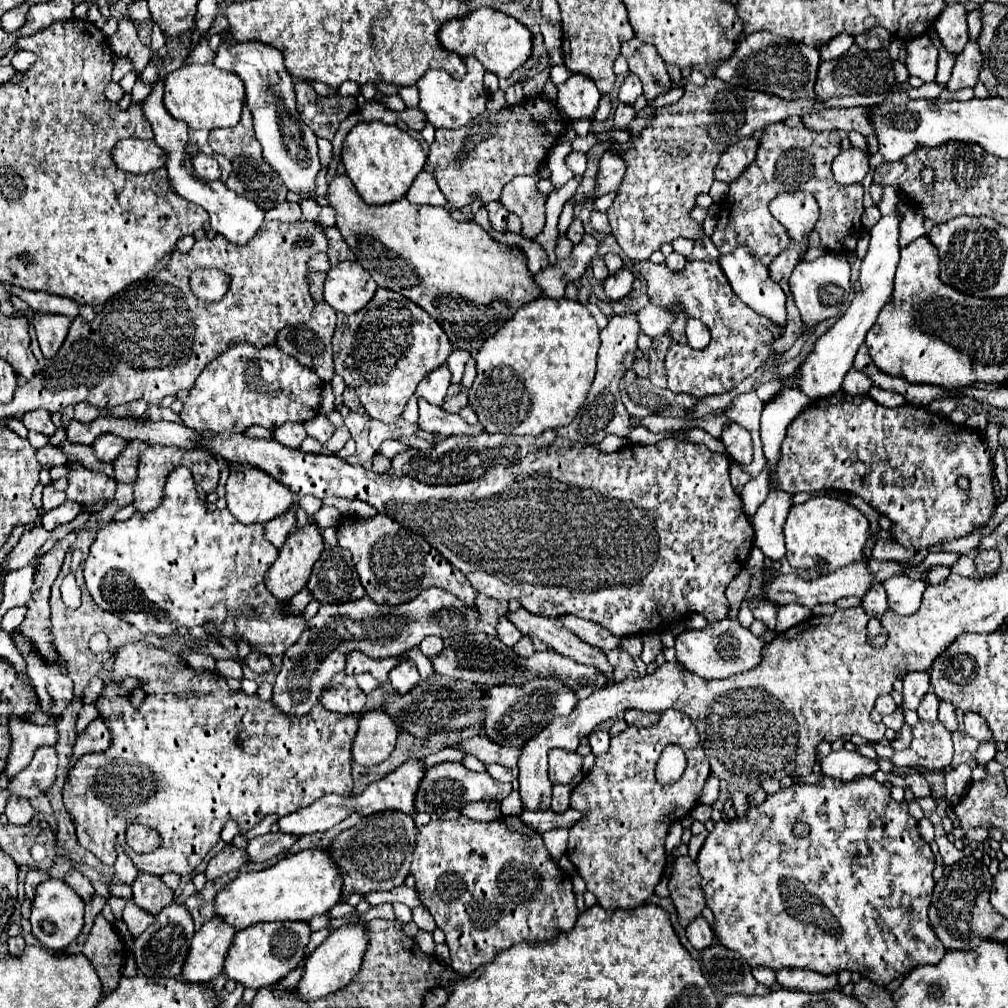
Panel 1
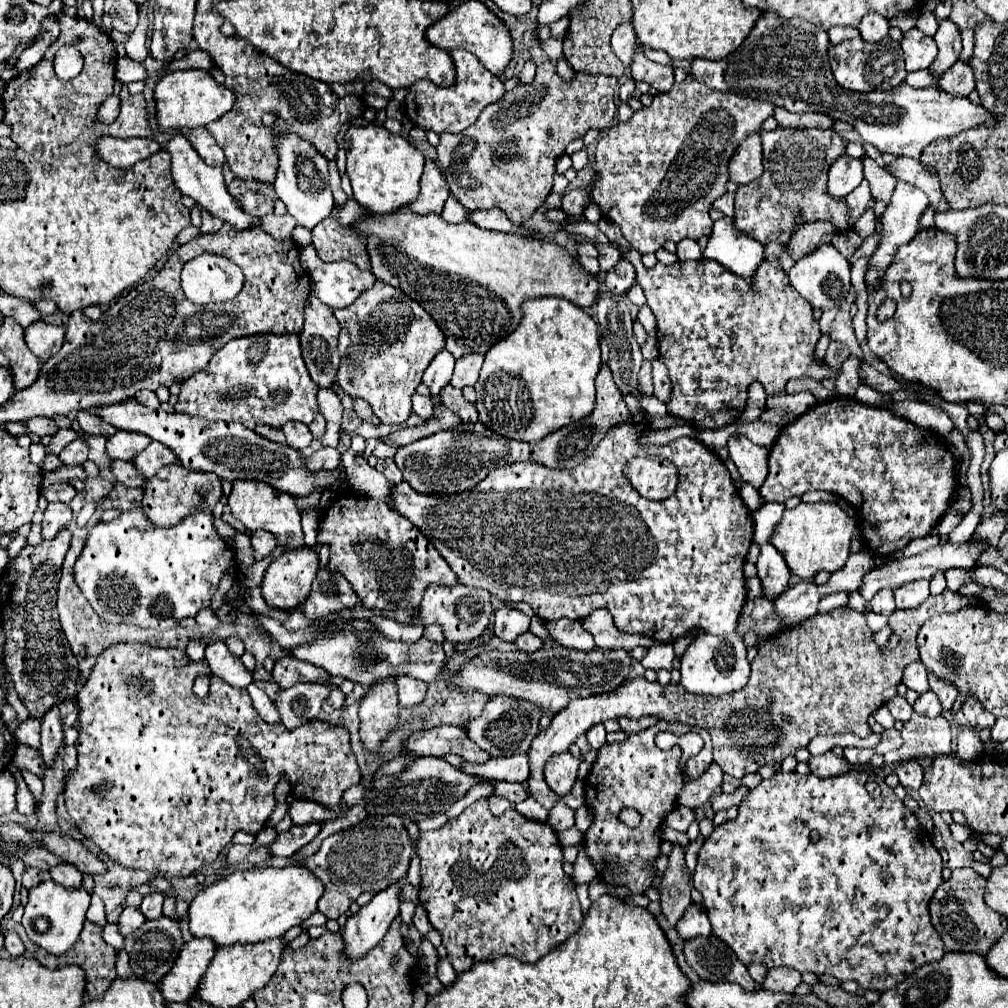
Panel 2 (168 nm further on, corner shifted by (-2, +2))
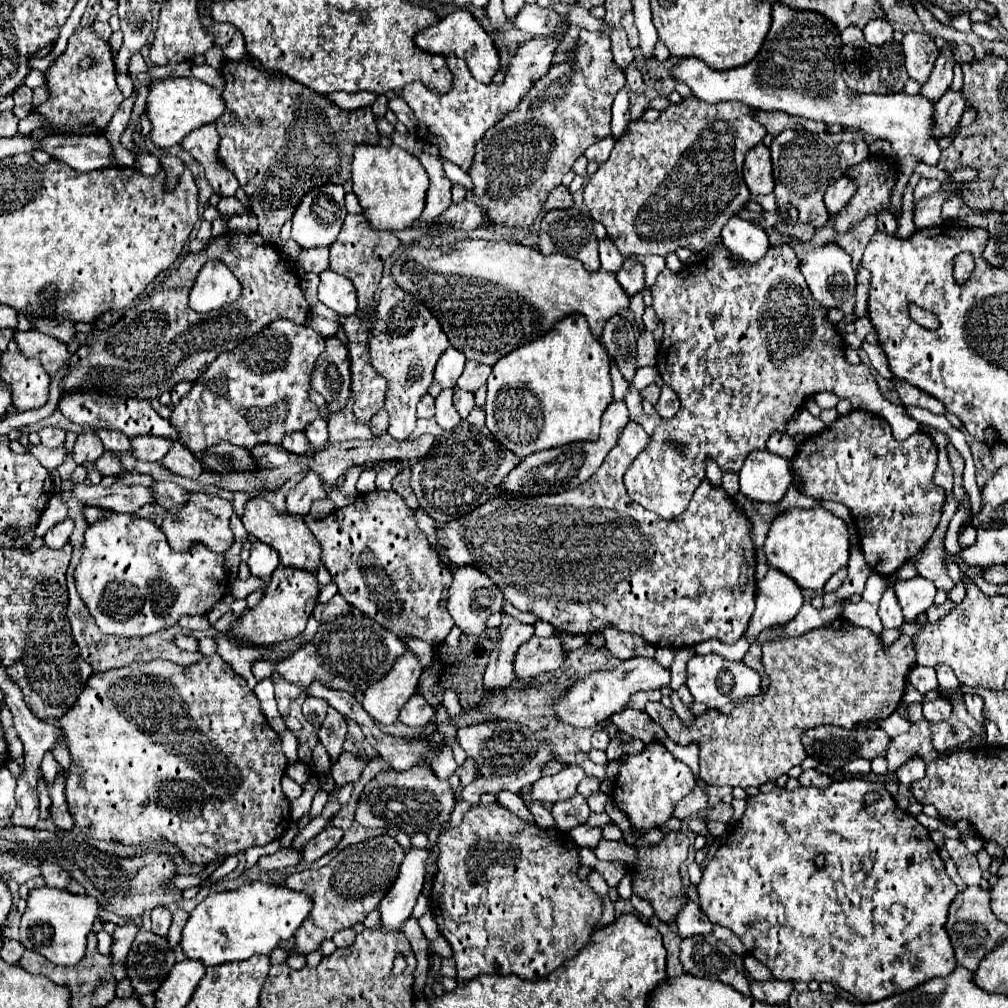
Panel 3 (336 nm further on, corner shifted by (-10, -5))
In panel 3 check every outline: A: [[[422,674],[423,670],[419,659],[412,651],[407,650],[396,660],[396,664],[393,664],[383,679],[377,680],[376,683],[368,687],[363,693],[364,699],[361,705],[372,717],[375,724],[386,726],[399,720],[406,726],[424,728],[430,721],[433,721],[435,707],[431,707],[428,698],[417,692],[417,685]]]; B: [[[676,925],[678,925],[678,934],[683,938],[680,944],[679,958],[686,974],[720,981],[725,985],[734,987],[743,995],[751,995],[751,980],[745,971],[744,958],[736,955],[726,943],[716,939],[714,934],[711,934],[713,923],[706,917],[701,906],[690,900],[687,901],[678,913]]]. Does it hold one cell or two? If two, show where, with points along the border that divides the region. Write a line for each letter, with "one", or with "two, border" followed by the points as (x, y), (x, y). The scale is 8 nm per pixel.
A: two, border (416, 692), (410, 696), (399, 710), (399, 719)
B: two, border (710, 934), (695, 934), (683, 939)

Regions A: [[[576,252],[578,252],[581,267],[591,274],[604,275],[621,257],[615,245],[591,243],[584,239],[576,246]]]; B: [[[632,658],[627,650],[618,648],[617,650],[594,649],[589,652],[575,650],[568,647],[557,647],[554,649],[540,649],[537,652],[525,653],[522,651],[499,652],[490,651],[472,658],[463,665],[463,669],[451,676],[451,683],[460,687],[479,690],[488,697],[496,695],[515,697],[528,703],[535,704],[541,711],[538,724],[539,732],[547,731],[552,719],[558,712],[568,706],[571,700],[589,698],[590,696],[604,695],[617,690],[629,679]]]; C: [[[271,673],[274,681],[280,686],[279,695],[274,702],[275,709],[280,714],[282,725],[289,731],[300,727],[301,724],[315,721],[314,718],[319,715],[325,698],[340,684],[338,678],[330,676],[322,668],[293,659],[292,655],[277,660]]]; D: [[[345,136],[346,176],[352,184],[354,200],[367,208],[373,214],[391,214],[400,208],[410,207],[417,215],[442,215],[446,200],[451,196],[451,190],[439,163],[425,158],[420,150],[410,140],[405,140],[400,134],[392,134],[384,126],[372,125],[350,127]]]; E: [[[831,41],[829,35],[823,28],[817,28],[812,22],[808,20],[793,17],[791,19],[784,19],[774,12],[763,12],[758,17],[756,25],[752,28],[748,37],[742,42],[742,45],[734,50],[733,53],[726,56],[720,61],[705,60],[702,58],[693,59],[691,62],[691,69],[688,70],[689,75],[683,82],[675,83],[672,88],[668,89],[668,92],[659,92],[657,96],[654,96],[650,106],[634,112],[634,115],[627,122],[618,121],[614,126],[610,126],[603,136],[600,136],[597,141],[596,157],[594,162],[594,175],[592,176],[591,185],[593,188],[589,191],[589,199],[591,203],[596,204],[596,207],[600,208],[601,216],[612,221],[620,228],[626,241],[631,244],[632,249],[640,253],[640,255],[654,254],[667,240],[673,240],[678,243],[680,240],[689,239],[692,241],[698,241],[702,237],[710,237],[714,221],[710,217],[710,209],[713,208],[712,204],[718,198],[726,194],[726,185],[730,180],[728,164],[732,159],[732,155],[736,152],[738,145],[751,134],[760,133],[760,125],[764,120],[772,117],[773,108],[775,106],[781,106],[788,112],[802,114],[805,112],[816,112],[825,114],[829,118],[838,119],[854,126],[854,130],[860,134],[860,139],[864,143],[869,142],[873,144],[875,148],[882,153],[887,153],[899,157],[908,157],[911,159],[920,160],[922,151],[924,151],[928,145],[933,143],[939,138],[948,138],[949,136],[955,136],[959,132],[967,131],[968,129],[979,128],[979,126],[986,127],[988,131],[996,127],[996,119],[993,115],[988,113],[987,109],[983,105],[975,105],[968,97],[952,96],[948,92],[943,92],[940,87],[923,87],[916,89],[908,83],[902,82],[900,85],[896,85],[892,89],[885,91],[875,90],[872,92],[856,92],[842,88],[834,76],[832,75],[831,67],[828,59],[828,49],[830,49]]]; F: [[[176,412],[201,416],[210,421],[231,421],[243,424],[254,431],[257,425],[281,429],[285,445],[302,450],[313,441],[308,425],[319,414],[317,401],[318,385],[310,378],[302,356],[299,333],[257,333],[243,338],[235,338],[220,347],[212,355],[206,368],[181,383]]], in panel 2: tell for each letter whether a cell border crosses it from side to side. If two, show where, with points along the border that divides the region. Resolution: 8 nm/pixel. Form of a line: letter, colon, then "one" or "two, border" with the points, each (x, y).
A: two, border (595, 243), (597, 258), (600, 273)
B: one
C: two, border (332, 688), (324, 683), (296, 682), (289, 687), (280, 689)
D: two, border (425, 158), (418, 183), (418, 194), (409, 206)
E: two, border (689, 75), (712, 90), (730, 91), (740, 95), (747, 95), (770, 102), (774, 107)
F: two, border (307, 425), (297, 420), (288, 420), (280, 428)

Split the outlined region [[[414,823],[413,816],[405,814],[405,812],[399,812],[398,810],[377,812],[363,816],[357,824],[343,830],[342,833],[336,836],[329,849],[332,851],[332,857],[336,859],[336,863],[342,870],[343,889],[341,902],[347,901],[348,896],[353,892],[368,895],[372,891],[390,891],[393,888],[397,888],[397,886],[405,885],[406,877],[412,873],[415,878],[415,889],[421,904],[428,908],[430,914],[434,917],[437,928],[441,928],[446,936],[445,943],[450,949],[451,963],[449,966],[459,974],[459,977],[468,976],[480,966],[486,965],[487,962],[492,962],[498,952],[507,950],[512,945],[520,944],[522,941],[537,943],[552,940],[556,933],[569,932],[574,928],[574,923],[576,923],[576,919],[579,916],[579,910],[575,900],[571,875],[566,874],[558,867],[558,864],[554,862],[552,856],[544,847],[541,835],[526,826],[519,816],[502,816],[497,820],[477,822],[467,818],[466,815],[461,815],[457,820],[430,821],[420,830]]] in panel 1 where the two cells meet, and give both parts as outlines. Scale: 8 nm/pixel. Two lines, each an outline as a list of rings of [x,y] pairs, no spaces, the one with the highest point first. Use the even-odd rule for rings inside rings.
[[[390,810],[377,812],[368,816],[363,816],[351,828],[343,830],[331,842],[329,849],[332,851],[332,857],[336,859],[336,863],[342,870],[343,889],[342,901],[347,901],[348,896],[353,892],[368,895],[372,891],[390,891],[397,886],[405,885],[406,877],[411,874],[410,867],[413,860],[413,852],[415,841],[419,829],[414,824],[412,815],[399,812],[398,810]]]
[[[461,815],[457,820],[430,821],[429,824],[420,828],[417,834],[410,872],[415,878],[415,889],[421,904],[428,908],[434,917],[437,928],[441,928],[446,936],[445,943],[450,949],[451,963],[449,966],[459,974],[459,977],[468,976],[480,966],[492,962],[498,952],[507,950],[512,945],[520,944],[522,941],[531,943],[548,941],[552,940],[558,932],[569,932],[574,928],[574,923],[579,916],[571,875],[566,874],[558,867],[544,847],[541,835],[526,826],[519,816],[502,816],[497,820],[477,822],[467,818],[466,815]]]

